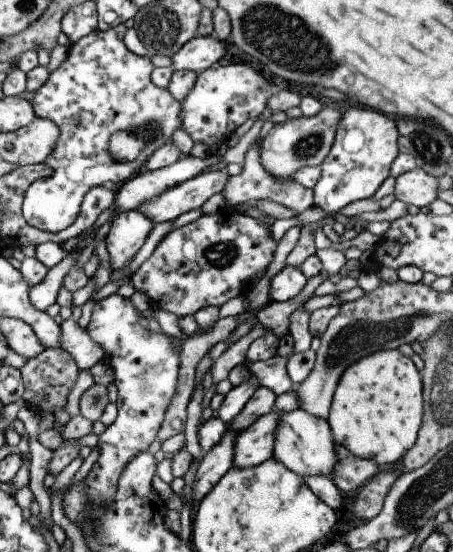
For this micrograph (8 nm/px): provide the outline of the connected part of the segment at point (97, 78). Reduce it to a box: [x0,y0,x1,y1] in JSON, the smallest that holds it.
[21,24,180,233]

